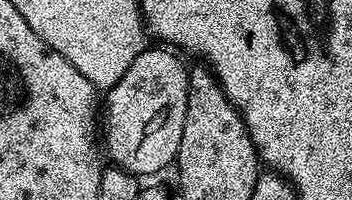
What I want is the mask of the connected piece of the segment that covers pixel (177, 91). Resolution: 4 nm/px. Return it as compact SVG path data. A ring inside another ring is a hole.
M145 48L125 68L125 76L117 80L110 90L106 91L107 98L107 146L105 142L105 154L114 165L122 170L128 170L130 174L144 176L143 174L155 174L163 170L167 165L174 163L179 157L181 148L181 128L185 128L185 108L187 107L187 75L188 67L183 67L180 55L171 48L159 48L163 50L151 50Z

